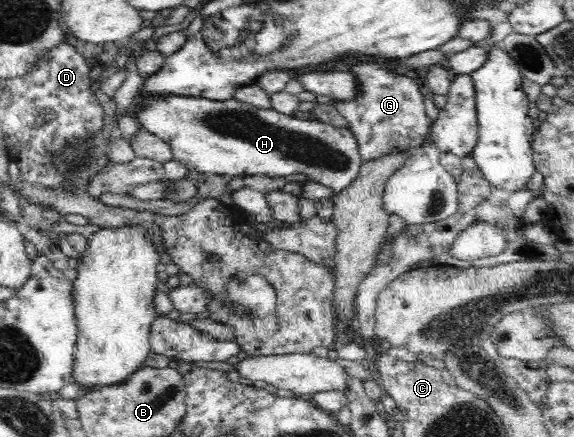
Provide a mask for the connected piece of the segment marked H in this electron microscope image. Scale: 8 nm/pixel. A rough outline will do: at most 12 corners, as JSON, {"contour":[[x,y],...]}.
{"contour":[[143,97],[191,174],[360,174],[350,128],[236,98]]}

